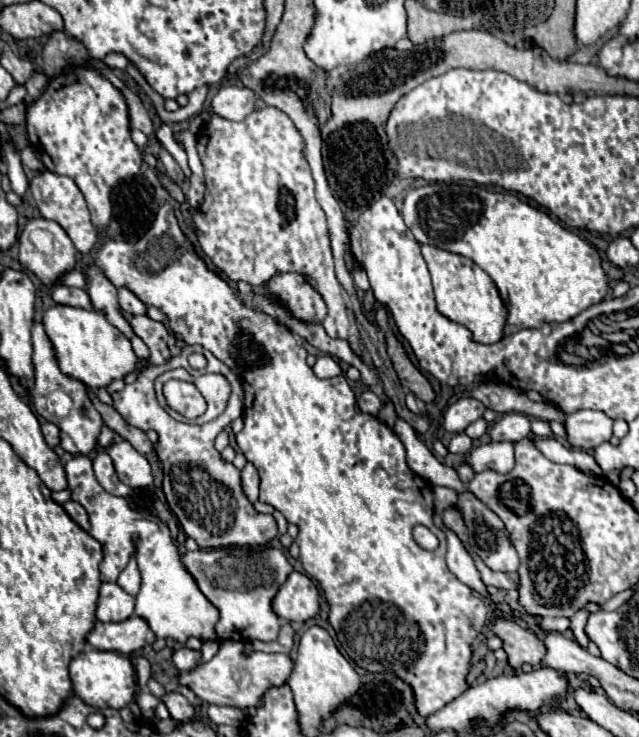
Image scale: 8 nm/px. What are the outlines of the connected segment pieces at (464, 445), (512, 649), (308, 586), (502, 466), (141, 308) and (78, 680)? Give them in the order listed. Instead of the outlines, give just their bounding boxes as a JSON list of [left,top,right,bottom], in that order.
[[449,433,473,455],[493,617,545,669],[273,571,319,621],[467,443,515,473],[119,289,147,315],[69,649,137,709]]

